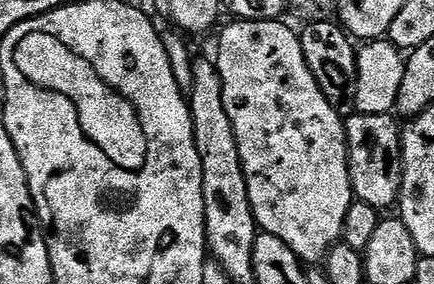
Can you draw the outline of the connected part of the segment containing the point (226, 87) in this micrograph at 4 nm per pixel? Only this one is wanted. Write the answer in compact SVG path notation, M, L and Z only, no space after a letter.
M232 20L229 23L229 26L220 34L220 43L216 46L214 61L220 73L222 104L226 104L226 116L230 116L230 124L234 128L234 136L238 140L238 152L246 176L248 199L250 208L256 217L256 225L263 233L278 236L278 240L282 240L282 244L290 247L301 263L323 263L333 246L344 237L346 212L350 212L350 204L354 200L348 171L348 138L344 134L345 119L338 112L334 112L334 108L330 108L330 100L326 100L326 96L322 96L322 88L318 88L318 84L306 64L306 56L302 56L300 36L295 29L292 31L290 27L283 26L285 23L280 20L274 22Z

